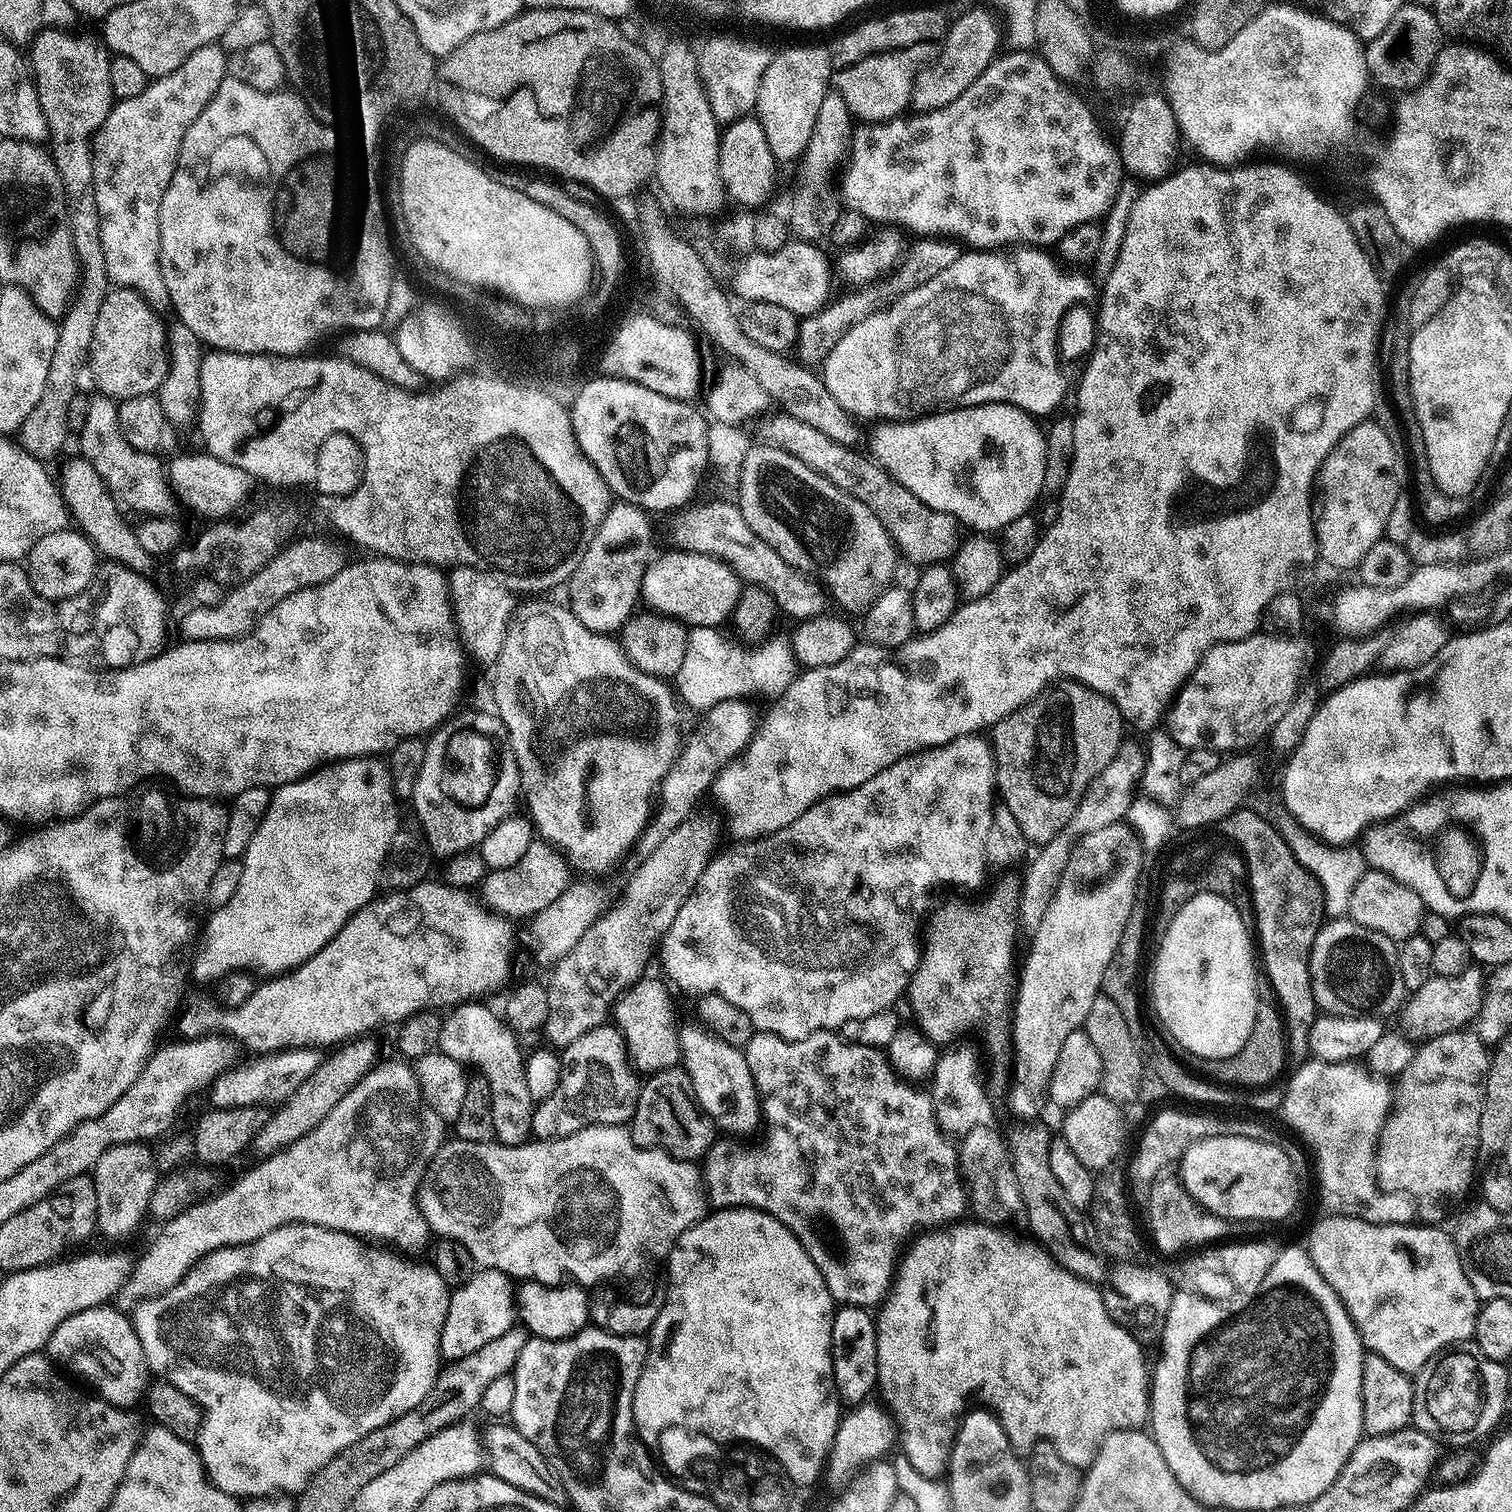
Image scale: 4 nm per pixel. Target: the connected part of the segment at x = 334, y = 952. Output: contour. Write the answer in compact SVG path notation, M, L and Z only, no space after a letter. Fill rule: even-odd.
M425 878L412 888L385 891L385 896L383 894L377 895L369 904L362 906L362 910L354 913L346 922L346 926L342 926L342 930L338 930L338 934L334 934L334 938L330 942L326 942L326 946L322 946L322 950L318 950L318 954L314 954L314 958L302 962L302 966L298 966L292 972L285 972L283 976L265 979L264 984L261 983L257 986L254 994L250 994L250 998L246 998L246 1002L242 1002L242 1006L235 1009L237 1036L235 1039L241 1045L244 1043L246 1047L253 1048L253 1053L256 1054L282 1052L285 1048L319 1049L320 1044L339 1046L349 1040L363 1037L365 1034L372 1034L375 1028L380 1028L383 1024L399 1026L406 1018L419 1012L451 1010L458 1004L466 1004L477 998L488 998L484 996L498 991L507 982L508 975L512 972L513 921L507 916L489 910L477 897L476 901L469 889L455 888L439 879L436 879L437 881L432 879Z

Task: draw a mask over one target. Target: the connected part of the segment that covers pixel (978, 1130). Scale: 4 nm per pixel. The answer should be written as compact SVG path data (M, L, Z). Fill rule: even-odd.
M986 1124L974 1126L965 1136L959 1137L958 1165L971 1215L998 1226L1008 1222L1004 1220L1011 1216L1019 1217L1023 1213L1024 1203L1018 1190L1018 1178L1014 1174L1012 1153L1008 1151L1005 1137L999 1136L994 1129Z

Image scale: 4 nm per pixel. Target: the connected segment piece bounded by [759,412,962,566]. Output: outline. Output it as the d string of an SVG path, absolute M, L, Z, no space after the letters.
M783 412L768 419L760 422L762 424L759 439L793 454L840 490L846 490L852 497L870 506L903 557L905 555L912 563L920 564L919 566L927 566L943 563L955 555L962 538L958 534L959 521L952 515L944 511L934 511L932 507L926 506L869 455L860 454L859 449L842 445L806 422Z

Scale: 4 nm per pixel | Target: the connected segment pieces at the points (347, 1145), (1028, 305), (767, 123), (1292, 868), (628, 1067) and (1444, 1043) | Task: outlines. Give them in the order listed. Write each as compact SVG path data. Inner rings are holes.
M396 1060L389 1064L377 1063L361 1078L358 1086L354 1086L354 1090L350 1090L350 1094L346 1094L346 1098L342 1098L342 1102L338 1102L338 1106L334 1106L314 1130L298 1138L298 1142L272 1156L263 1157L256 1162L260 1164L242 1173L229 1188L221 1187L215 1194L197 1200L174 1219L163 1221L161 1228L164 1229L157 1234L156 1241L140 1257L135 1257L132 1272L114 1297L115 1303L121 1309L131 1310L143 1300L173 1288L206 1254L249 1244L262 1238L262 1234L270 1234L270 1230L278 1230L278 1226L287 1224L322 1226L374 1242L385 1242L408 1254L413 1253L414 1248L427 1249L430 1229L416 1205L416 1191L429 1162L446 1142L446 1125L434 1110L430 1110L430 1106L424 1104L413 1069Z
M1020 246L1015 250L965 251L950 266L947 266L946 270L934 275L934 278L930 278L928 282L918 286L917 289L902 295L888 308L872 314L865 321L851 328L840 339L838 346L834 346L834 350L830 350L830 354L824 359L822 365L822 377L827 390L830 390L830 394L838 400L839 406L860 420L861 418L864 420L874 418L873 420L886 422L914 420L935 411L949 412L952 408L969 408L975 404L1013 404L1033 418L1048 415L1051 417L1057 411L1055 408L1063 402L1064 395L1067 392L1069 395L1070 392L1070 384L1068 388L1068 380L1064 377L1063 370L1060 369L1062 361L1056 347L1059 322L1071 307L1090 301L1092 294L1095 295L1096 288L1083 271L1065 270L1058 263L1055 255L1049 254L1047 256L1048 254L1047 251L1031 246Z
M788 48L785 52L776 52L770 66L766 66L766 74L760 83L754 116L765 130L766 141L778 162L784 160L799 161L806 146L810 142L810 134L814 134L814 118L818 118L818 109L822 98L830 91L832 78L832 52L824 48Z
M1241 806L1237 812L1221 820L1218 828L1237 844L1235 847L1248 865L1248 890L1252 894L1254 932L1258 937L1262 972L1268 975L1272 983L1272 992L1277 996L1275 999L1284 1018L1288 1041L1287 1063L1299 1066L1309 1059L1310 1026L1314 1026L1318 1015L1314 990L1310 986L1308 956L1320 925L1326 920L1324 891L1310 870L1294 858L1290 846L1286 846L1280 831L1267 815L1259 816L1251 812L1248 806Z
M611 1023L599 1024L594 1030L582 1034L582 1038L574 1038L559 1053L560 1077L558 1090L550 1094L550 1098L539 1101L532 1114L532 1136L538 1140L557 1140L560 1136L569 1136L583 1128L595 1124L627 1125L632 1119L638 1094L642 1083L641 1077L632 1066L628 1056L628 1048L624 1045L624 1035Z
M1475 1030L1447 1032L1423 1041L1413 1051L1406 1068L1395 1077L1388 1116L1384 1119L1376 1143L1376 1182L1385 1193L1405 1192L1416 1203L1416 1212L1421 1221L1440 1222L1447 1214L1448 1207L1471 1184L1473 1187L1478 1172L1478 1128L1489 1055L1489 1045L1480 1041Z

